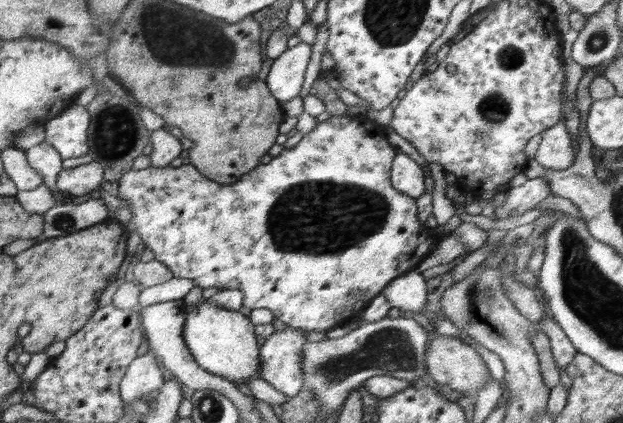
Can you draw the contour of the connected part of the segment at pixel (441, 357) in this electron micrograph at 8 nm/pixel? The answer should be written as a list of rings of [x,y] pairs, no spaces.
[[[444,335],[432,337],[432,341],[428,343],[426,353],[424,353],[424,364],[428,368],[428,377],[433,385],[440,387],[448,384],[454,391],[459,392],[461,396],[476,395],[476,392],[480,391],[484,387],[484,383],[491,378],[482,356],[476,352],[474,347],[463,343],[455,337]]]

